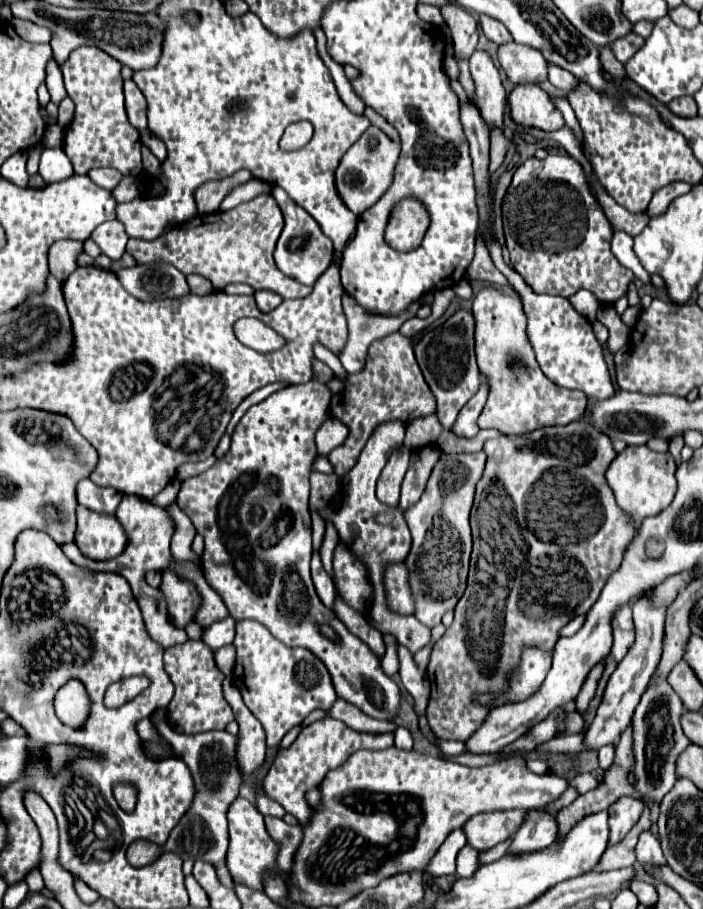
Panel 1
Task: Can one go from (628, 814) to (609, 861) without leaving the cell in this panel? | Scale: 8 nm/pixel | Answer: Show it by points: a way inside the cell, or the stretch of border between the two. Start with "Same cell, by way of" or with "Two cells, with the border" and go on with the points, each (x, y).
Two cells, with the border (608, 845), (614, 845), (625, 838), (625, 835), (639, 821), (647, 805)

